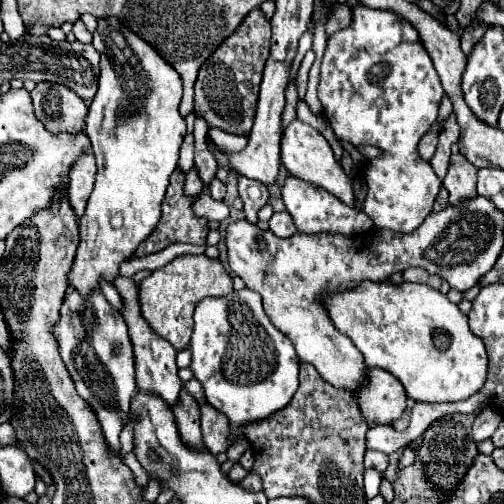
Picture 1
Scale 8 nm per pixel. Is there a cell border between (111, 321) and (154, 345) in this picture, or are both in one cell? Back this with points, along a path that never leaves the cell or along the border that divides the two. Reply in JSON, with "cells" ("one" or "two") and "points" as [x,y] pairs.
{"cells":"two","points":[[119,310],[128,327],[128,336],[134,351],[137,389]]}

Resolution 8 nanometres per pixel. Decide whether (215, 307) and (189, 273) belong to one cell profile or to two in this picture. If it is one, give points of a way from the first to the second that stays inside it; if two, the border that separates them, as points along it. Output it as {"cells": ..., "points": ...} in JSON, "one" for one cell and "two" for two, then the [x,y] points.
{"cells":"two","points":[[189,348],[195,326],[193,315],[196,306],[204,298],[221,298],[224,296],[228,296],[228,294],[231,294],[233,291]]}

